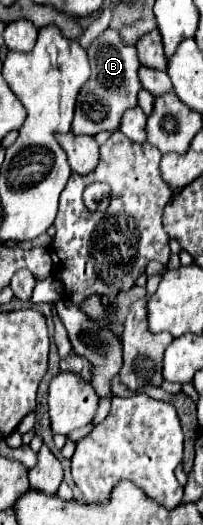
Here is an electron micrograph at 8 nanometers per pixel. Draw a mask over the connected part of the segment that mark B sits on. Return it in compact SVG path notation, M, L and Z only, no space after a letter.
M107 27L97 39L91 41L91 45L87 47L87 55L91 63L91 77L85 83L85 87L79 91L71 131L97 135L99 131L105 131L105 129L117 129L123 113L129 107L137 105L137 93L141 89L137 71L141 67L141 61L137 57L137 49L131 45L125 45L121 41L119 31L111 27Z

